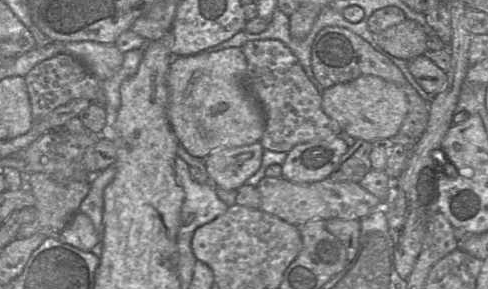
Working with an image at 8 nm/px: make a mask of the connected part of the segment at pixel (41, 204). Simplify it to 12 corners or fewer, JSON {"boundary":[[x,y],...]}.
{"boundary":[[28,174],[37,217],[17,238],[58,236],[79,211],[88,181],[63,185]]}

